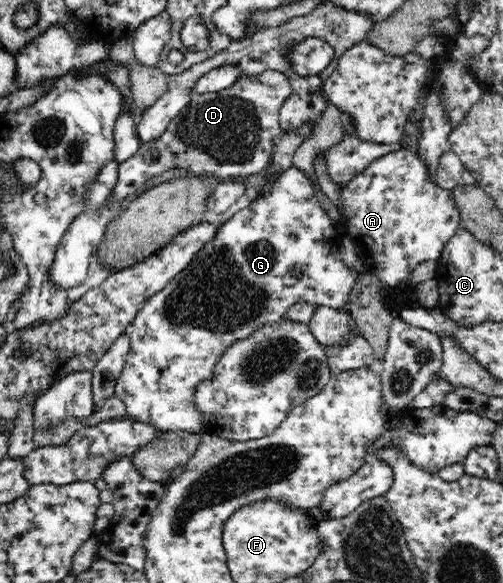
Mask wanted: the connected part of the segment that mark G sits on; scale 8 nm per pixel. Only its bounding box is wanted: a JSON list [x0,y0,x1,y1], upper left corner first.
[115,166,357,433]

